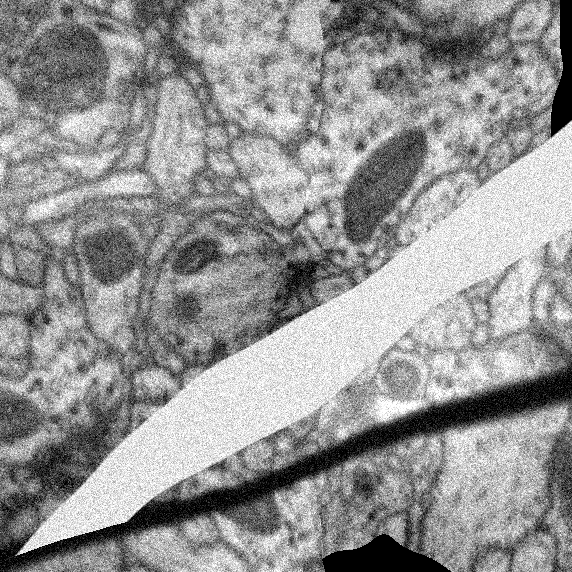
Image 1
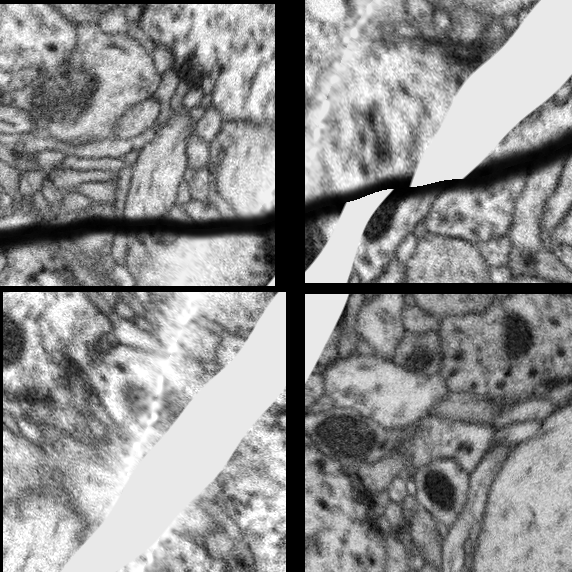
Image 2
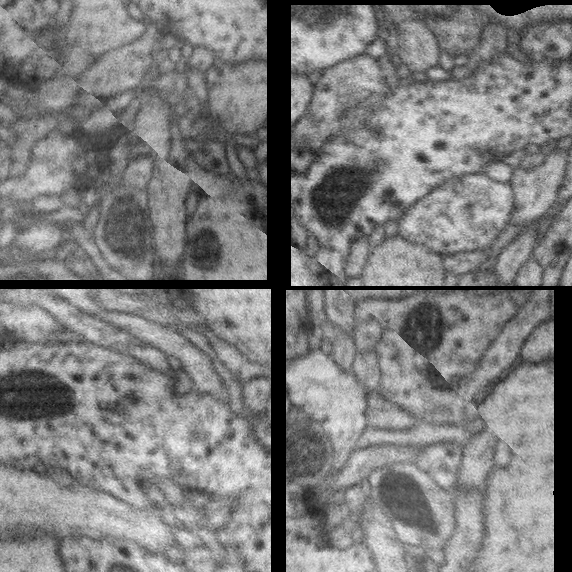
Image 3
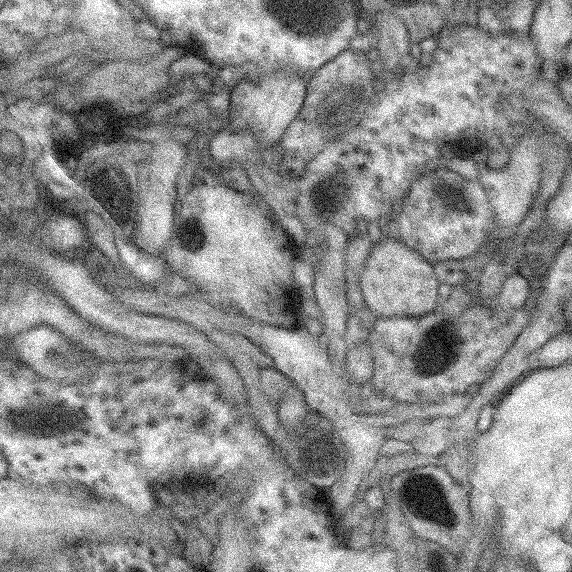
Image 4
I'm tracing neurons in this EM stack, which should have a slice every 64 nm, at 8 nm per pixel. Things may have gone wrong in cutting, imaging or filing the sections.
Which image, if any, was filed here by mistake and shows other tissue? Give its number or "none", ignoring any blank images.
none

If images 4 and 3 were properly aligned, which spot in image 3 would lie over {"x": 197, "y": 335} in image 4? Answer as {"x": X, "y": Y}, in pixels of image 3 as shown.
{"x": 189, "y": 347}

